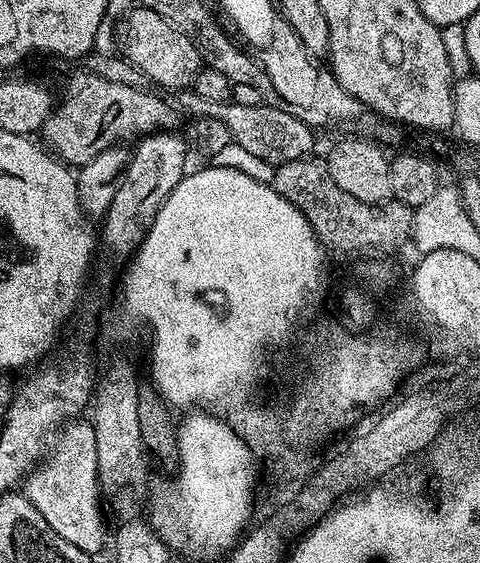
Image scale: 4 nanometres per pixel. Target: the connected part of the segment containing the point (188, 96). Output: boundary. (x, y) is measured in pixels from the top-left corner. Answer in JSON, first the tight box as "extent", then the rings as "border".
{"extent":[177,90,315,166],"border":[[[193,90],[179,91],[177,96],[177,107],[183,113],[186,111],[190,118],[199,116],[220,118],[220,122],[224,122],[224,126],[228,126],[233,143],[239,144],[249,153],[262,158],[264,162],[273,166],[292,162],[296,158],[315,151],[313,149],[315,129],[300,118],[293,116],[285,107],[274,107],[265,102],[252,106],[242,106],[233,102],[208,102],[208,98],[203,98]]]}

